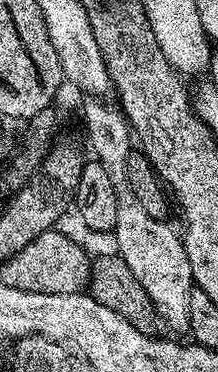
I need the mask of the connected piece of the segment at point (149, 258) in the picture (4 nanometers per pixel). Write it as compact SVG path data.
M95 95L86 96L83 100L83 117L87 129L87 141L90 149L93 151L92 156L100 163L100 166L106 169L107 175L110 176L110 182L115 188L116 203L118 204L118 214L115 215L116 227L113 232L117 246L118 256L121 256L127 267L130 267L132 275L139 283L143 284L143 289L147 291L148 297L152 299L153 306L157 311L158 320L176 336L183 336L189 333L190 316L188 314L188 300L190 291L195 288L193 276L191 275L191 263L187 257L185 242L182 236L169 226L169 223L159 221L153 216L148 215L147 211L139 204L139 199L132 194L131 183L127 180L127 155L133 148L132 129L125 118L125 114L118 106L105 103L102 98Z

